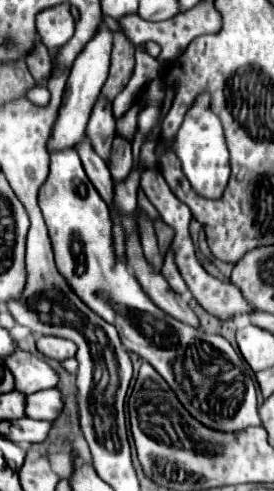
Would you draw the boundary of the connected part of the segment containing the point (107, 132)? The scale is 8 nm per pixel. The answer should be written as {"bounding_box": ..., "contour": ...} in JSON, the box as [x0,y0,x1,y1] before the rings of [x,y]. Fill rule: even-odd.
{"bounding_box":[86,97,116,163],"contour":[[[102,97],[96,101],[94,111],[90,115],[86,137],[90,139],[94,151],[108,163],[112,153],[112,139],[116,135],[116,121],[112,117],[112,105]]]}

